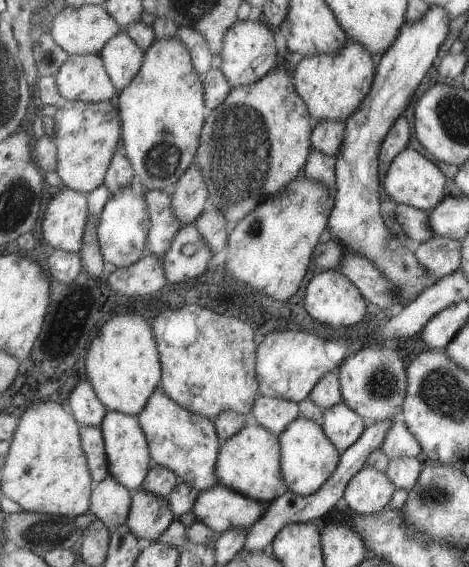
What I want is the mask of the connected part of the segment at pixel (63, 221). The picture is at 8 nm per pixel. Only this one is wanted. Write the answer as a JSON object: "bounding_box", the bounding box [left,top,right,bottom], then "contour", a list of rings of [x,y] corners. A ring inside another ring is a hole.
{"bounding_box":[41,187,88,253],"contour":[[[63,187],[45,206],[41,236],[54,249],[77,253],[88,217],[85,193]]]}

